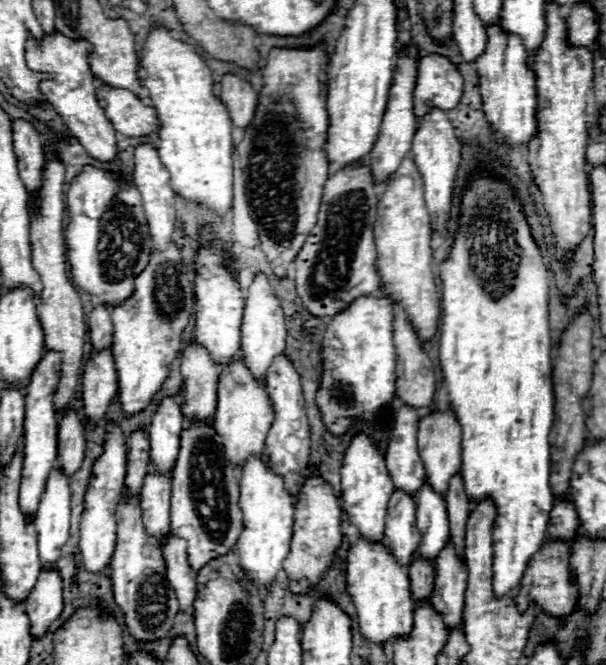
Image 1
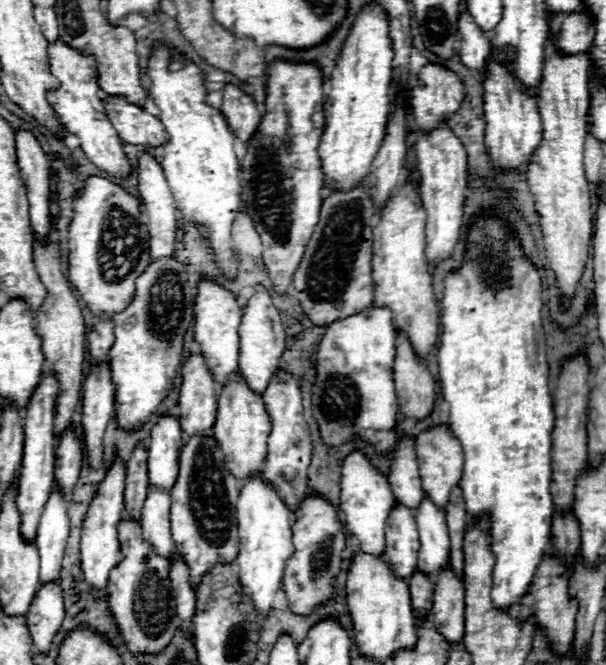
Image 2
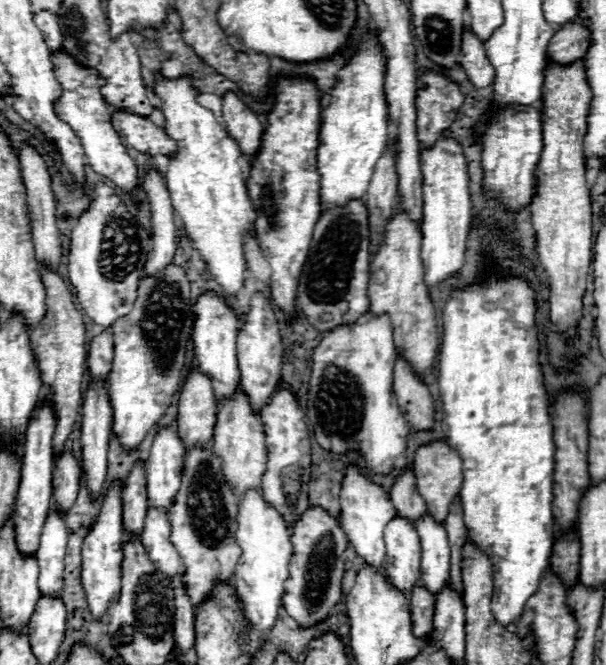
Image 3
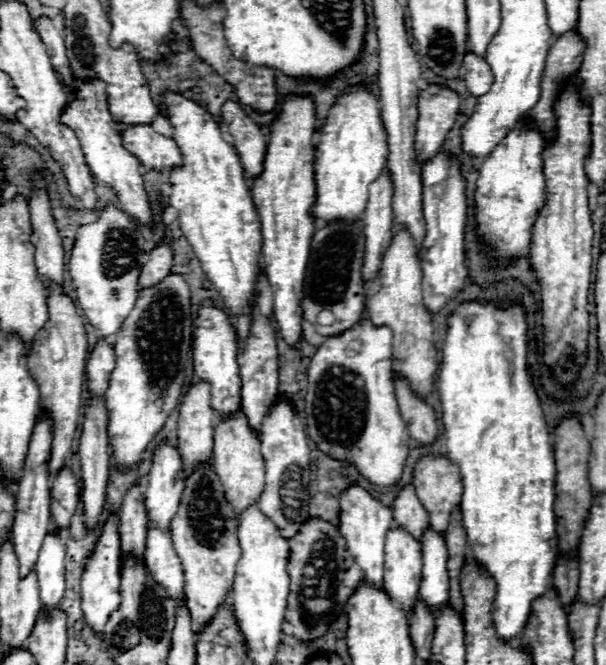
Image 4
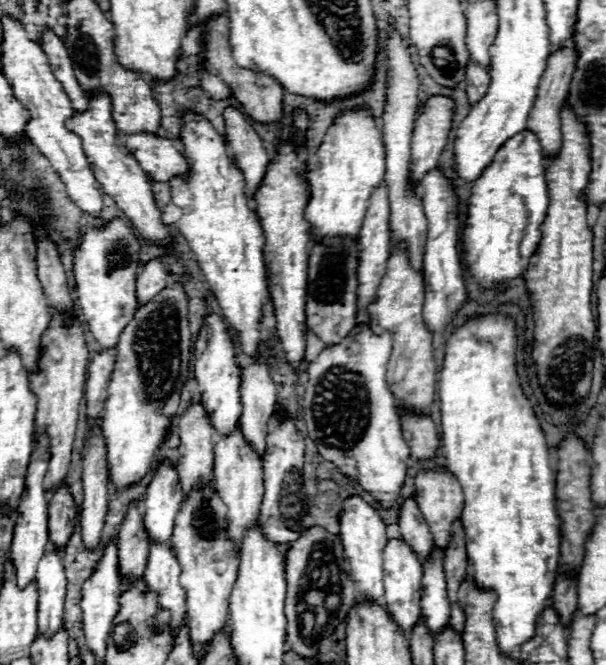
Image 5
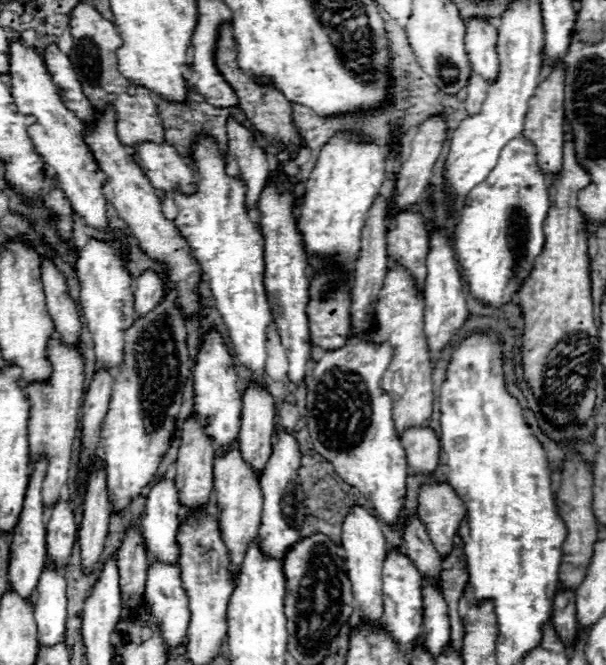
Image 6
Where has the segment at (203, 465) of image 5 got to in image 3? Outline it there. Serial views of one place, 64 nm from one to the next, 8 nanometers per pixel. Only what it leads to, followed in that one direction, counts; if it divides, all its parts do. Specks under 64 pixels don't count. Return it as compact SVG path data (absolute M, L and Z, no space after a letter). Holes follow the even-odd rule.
M194 364L180 388L178 398L178 434L186 448L208 446L212 442L212 430L216 424L218 402L212 382Z

